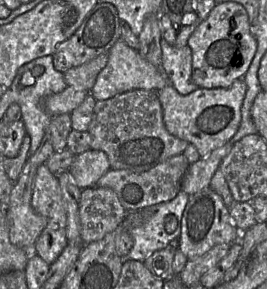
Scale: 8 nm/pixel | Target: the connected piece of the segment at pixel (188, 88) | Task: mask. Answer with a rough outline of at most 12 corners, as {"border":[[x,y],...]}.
{"border":[[161,36],[161,70],[181,95],[199,88],[191,78],[189,46]]}

